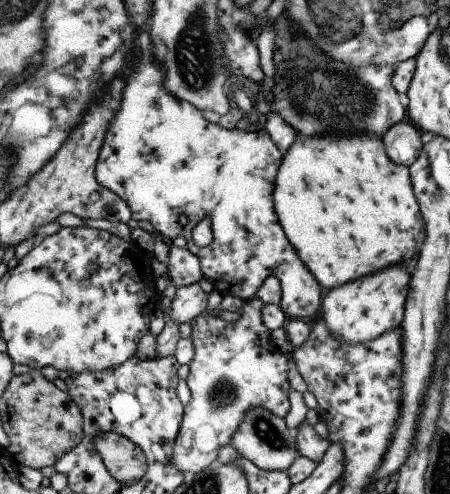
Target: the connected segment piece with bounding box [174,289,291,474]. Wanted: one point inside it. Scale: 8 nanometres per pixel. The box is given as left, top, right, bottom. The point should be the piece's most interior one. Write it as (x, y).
(236, 367)

